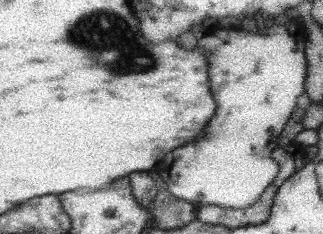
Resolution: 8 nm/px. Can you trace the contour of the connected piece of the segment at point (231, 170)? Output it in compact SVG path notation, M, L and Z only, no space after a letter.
M281 17L273 19L271 25L265 26L268 27L259 27L259 31L235 31L235 43L231 43L231 47L223 47L221 29L197 40L196 46L199 45L206 51L211 95L217 103L217 109L213 119L209 121L211 125L207 125L205 129L205 139L169 151L157 163L157 175L163 179L171 195L181 197L189 203L243 209L255 203L261 192L267 189L268 184L277 176L279 168L267 155L277 147L277 137L297 107L297 97L304 92L306 42L304 24L300 20Z

